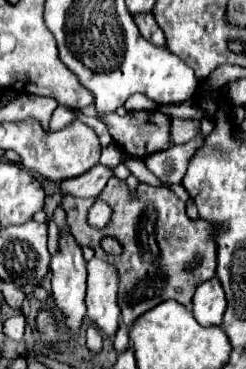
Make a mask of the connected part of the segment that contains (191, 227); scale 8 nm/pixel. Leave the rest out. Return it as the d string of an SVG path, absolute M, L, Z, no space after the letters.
M114 178L106 184L100 198L106 200L114 210L110 224L102 230L96 230L86 222L86 212L94 204L94 198L76 198L66 194L62 198L62 208L68 216L68 226L74 232L78 244L94 248L96 256L106 254L100 246L102 238L112 236L120 242L122 254L114 256L110 264L114 264L120 272L118 304L122 308L122 322L130 328L136 318L166 300L176 300L182 306L190 308L196 286L216 274L218 246L214 240L214 224L210 224L208 220L190 220L186 216L184 202L164 186L150 188L146 184L140 184L136 196L132 198L126 182Z

